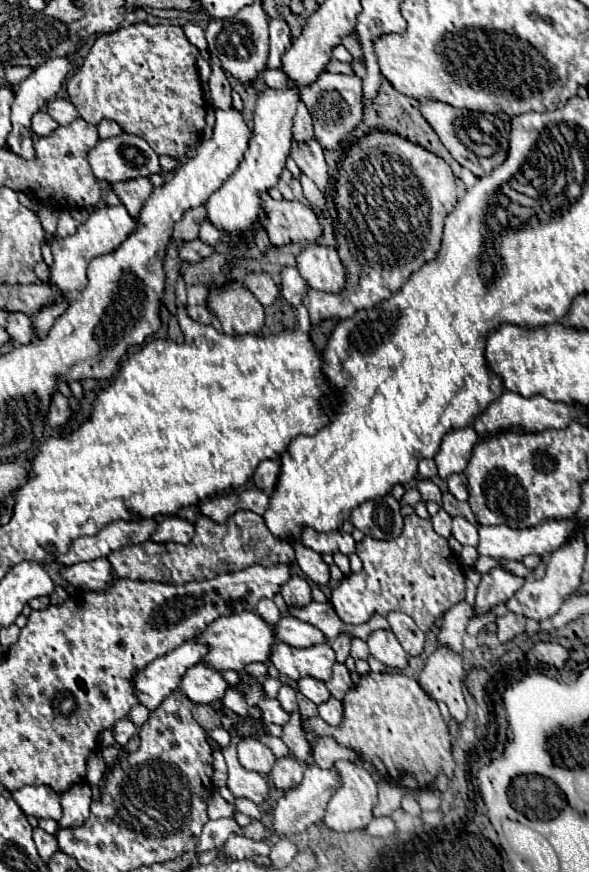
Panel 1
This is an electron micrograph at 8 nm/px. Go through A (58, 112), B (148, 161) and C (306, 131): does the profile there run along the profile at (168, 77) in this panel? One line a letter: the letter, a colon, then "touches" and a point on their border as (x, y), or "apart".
A: touches (74, 105)
B: touches (143, 140)
C: apart

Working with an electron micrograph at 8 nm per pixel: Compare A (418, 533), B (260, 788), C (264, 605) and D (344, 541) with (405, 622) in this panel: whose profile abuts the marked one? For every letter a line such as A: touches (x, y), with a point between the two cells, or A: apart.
A: touches (409, 616)
B: apart
C: apart
D: apart

